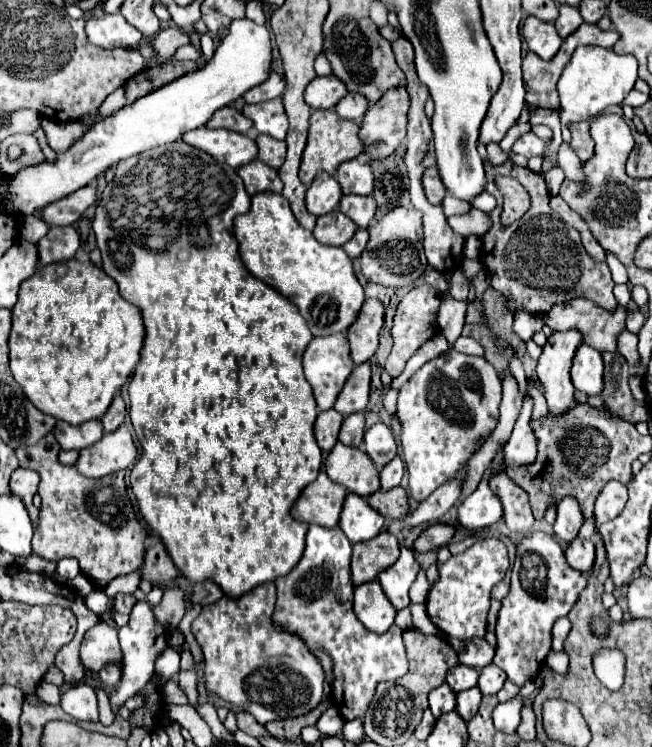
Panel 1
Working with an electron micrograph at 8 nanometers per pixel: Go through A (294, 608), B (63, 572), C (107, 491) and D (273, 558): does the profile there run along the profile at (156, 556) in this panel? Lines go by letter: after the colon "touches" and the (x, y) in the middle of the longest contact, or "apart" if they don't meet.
A: apart
B: apart
C: touches (143, 559)
D: touches (170, 557)

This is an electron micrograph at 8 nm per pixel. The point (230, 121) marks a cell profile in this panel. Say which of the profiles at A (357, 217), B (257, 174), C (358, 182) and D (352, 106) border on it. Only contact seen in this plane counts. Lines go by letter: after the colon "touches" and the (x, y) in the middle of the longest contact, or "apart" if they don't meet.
A: apart
B: apart
C: apart
D: apart

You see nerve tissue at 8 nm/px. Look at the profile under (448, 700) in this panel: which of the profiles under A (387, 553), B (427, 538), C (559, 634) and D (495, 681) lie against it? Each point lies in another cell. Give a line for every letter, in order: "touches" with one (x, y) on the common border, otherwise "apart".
A: apart
B: apart
C: apart
D: apart

